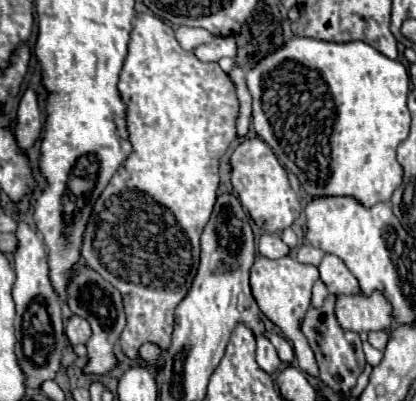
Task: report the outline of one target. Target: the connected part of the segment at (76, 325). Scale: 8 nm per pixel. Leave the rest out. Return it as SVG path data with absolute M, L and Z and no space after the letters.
M72 315L66 323L66 337L70 339L72 345L76 343L86 343L90 339L92 331L90 331L90 323L84 319L84 317L78 317L78 315Z

